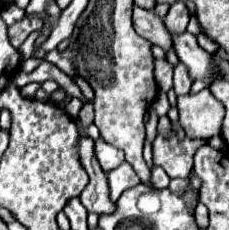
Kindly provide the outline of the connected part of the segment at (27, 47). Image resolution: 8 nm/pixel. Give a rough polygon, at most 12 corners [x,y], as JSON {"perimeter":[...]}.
{"perimeter":[[31,33],[18,49],[20,63],[32,57],[34,42],[41,34]]}

